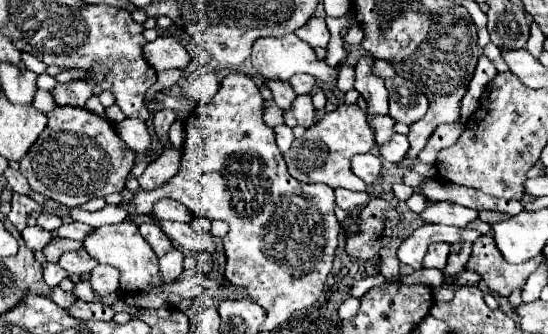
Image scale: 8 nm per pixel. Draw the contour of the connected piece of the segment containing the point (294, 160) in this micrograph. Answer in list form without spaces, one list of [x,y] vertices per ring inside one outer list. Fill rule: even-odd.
[[[343,103],[335,111],[319,119],[317,127],[309,127],[305,135],[293,141],[291,151],[285,153],[289,173],[303,183],[325,183],[329,187],[345,187],[349,191],[365,191],[367,185],[351,171],[351,157],[357,153],[369,153],[375,147],[375,133],[367,123],[367,117],[359,105]]]

